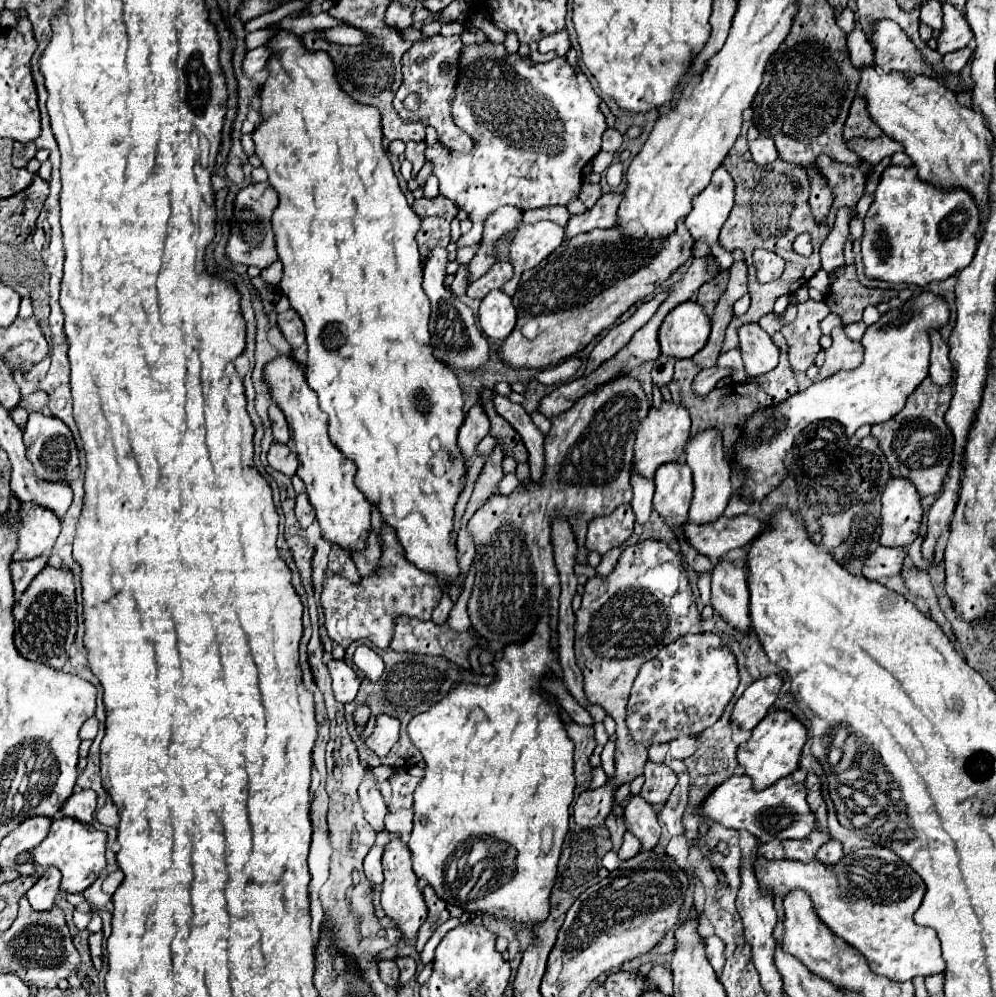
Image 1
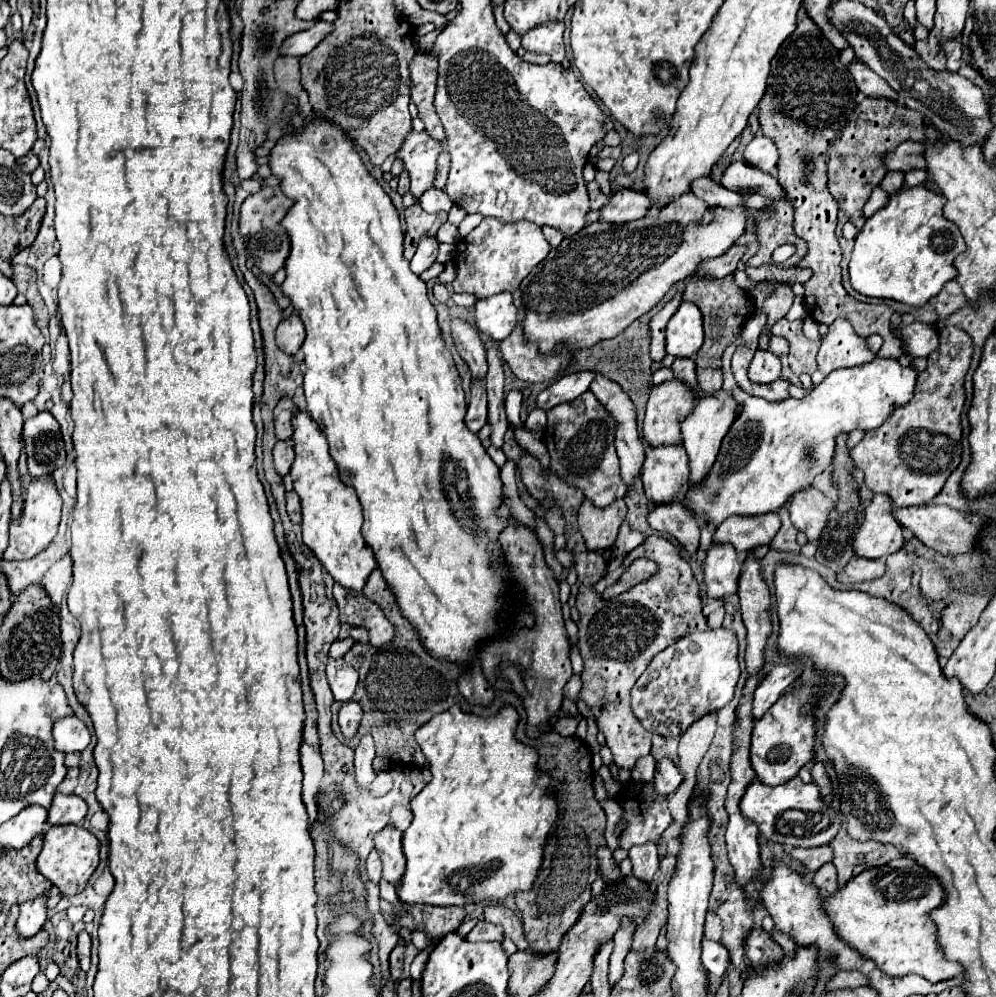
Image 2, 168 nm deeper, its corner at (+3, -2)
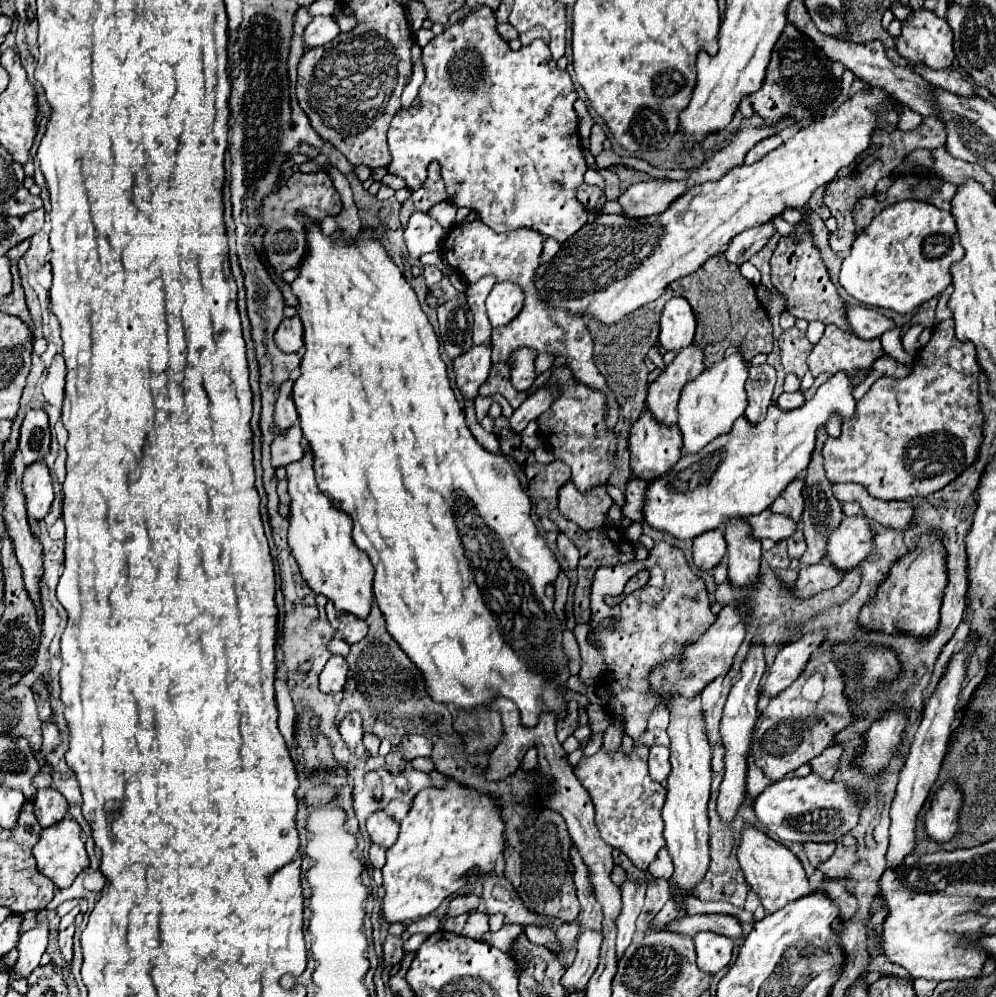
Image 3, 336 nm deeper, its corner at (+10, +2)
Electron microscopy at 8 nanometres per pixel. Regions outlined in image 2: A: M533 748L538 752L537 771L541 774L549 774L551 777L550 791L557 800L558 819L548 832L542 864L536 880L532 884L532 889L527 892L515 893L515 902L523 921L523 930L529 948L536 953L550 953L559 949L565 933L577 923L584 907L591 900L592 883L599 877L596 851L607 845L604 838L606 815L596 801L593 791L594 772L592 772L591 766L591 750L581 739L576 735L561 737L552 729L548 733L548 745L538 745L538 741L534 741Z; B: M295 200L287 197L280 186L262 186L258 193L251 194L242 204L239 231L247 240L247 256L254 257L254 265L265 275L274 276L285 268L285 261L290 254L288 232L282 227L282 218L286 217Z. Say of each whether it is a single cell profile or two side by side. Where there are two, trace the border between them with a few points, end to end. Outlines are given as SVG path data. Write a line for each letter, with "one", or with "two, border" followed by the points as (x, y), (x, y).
A: one
B: one

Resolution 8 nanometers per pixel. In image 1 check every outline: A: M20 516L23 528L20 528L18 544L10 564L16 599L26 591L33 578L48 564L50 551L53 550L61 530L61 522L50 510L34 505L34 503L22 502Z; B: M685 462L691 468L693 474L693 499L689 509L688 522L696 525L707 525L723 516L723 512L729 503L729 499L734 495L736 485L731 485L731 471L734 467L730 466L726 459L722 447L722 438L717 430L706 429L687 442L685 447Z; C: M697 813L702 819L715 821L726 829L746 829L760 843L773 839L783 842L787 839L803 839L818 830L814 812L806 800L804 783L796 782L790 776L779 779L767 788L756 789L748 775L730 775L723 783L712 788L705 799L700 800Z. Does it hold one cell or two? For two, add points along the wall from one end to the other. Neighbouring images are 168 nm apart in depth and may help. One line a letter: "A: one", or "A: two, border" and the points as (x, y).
A: two, border (48, 555), (44, 553), (33, 558), (12, 560)
B: one
C: one

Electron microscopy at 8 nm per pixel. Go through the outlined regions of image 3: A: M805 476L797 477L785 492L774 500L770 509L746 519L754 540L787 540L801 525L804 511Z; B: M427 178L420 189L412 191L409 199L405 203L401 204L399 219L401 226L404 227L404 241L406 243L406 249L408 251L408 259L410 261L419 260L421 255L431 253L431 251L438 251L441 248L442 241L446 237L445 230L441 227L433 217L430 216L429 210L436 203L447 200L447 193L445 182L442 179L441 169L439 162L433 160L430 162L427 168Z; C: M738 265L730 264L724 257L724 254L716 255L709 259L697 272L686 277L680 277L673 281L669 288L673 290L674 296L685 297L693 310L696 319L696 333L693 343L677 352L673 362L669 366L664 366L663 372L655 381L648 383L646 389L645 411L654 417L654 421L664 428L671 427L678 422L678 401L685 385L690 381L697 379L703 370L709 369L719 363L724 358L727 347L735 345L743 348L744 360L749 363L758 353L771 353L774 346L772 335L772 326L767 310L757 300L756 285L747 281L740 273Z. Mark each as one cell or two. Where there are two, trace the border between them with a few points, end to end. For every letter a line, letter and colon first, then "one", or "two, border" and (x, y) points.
A: two, border (770, 510), (792, 518), (799, 525)
B: two, border (428, 212), (415, 212), (408, 219), (404, 228)
C: two, border (691, 344), (697, 346), (702, 351), (702, 363), (705, 369)

